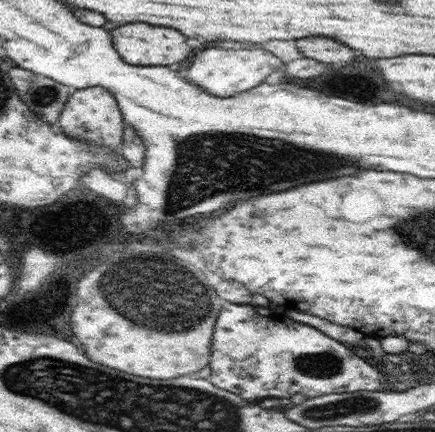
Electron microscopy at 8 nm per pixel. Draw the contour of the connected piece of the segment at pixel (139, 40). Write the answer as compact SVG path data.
M132 22L126 26L120 26L112 32L114 48L124 62L134 66L167 66L176 67L179 62L192 52L192 48L186 44L186 36L178 30L164 28L164 26L148 26L146 22Z

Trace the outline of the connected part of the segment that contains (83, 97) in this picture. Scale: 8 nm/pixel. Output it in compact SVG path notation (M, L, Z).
M92 86L72 91L64 110L60 113L58 128L70 138L84 140L88 145L106 149L110 153L119 153L125 126L126 122L114 96L106 88Z

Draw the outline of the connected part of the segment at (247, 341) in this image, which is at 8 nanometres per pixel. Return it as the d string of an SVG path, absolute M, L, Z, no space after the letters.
M225 301L223 304L218 318L215 322L213 334L212 334L212 346L210 354L210 370L212 373L209 379L212 381L214 386L218 388L227 390L234 394L239 394L242 398L246 398L246 401L250 403L262 404L262 402L274 402L272 398L290 398L294 394L304 394L306 398L312 399L322 395L329 395L332 393L355 393L358 391L367 391L367 392L376 392L384 390L386 384L389 384L389 381L392 380L390 375L386 373L384 369L379 367L375 363L368 363L366 360L362 359L360 356L354 354L350 348L347 348L344 343L336 342L334 338L324 334L321 330L317 328L312 328L312 326L306 326L302 322L295 321L293 318L288 317L286 314L280 315L273 313L269 307L255 306L255 305L245 305L238 304L235 302Z

